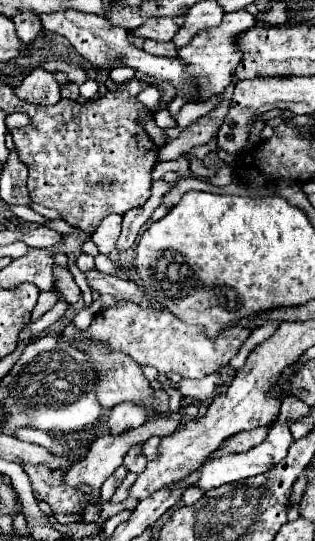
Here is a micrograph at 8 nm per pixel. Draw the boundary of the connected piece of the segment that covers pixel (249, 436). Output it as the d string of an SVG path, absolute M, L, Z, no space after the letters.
M274 420L270 426L260 426L260 428L256 428L256 430L240 432L240 434L234 434L234 436L230 436L230 438L226 438L226 440L222 442L222 446L220 446L212 456L208 456L204 462L212 460L212 458L222 458L222 456L226 456L226 454L248 452L250 448L258 446L258 444L266 438L266 434L270 432L270 428L272 428L274 424L276 424L276 420Z

